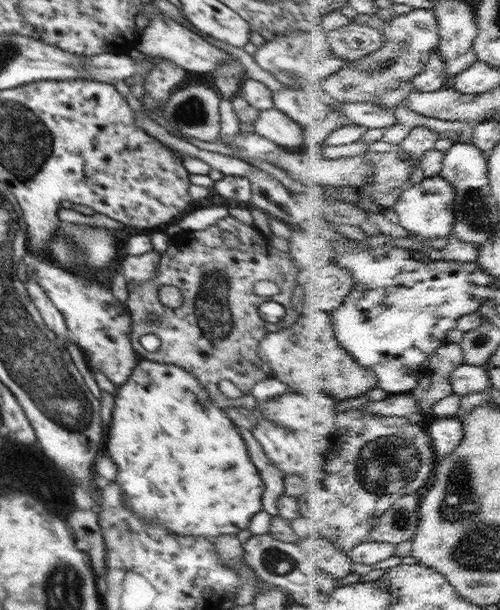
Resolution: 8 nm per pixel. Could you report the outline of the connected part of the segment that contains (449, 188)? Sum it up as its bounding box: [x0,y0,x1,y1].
[393,175,457,242]

